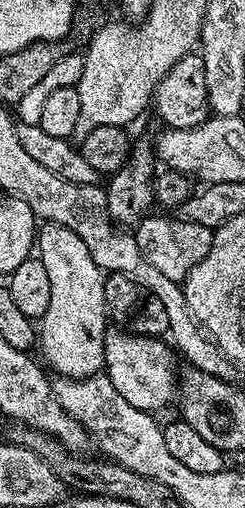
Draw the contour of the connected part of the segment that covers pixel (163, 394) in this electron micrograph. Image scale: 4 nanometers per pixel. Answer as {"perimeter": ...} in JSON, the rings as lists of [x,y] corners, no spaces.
{"perimeter":[[[129,330],[107,331],[102,343],[104,346],[102,363],[105,376],[112,382],[112,386],[116,386],[117,392],[126,401],[132,402],[132,406],[151,414],[158,414],[161,408],[168,407],[173,400],[175,403],[178,392],[176,373],[180,368],[180,360],[172,351],[170,344],[168,346],[162,343],[166,342],[158,338],[136,336]]]}

